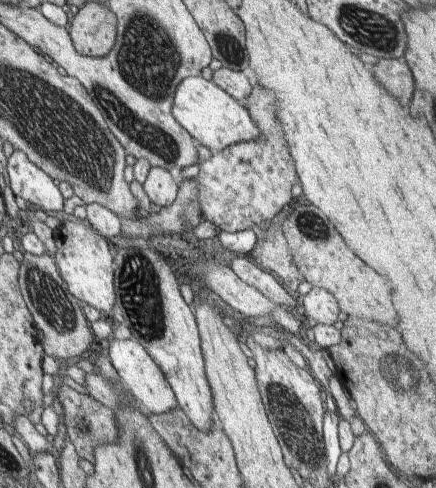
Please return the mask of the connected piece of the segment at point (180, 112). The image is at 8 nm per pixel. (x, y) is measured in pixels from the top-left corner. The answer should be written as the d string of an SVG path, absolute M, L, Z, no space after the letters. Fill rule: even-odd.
M201 76L186 77L177 85L171 111L176 122L187 130L198 144L206 146L212 152L224 150L236 143L253 141L260 134L243 103L232 98L213 80L209 81Z

